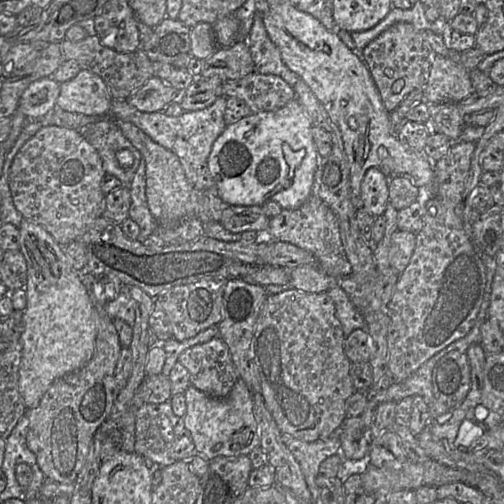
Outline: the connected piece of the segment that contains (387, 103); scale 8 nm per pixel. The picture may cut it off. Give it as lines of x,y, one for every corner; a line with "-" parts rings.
396,23
371,41
361,52
365,63
373,77
385,109
391,113
399,103
416,88
425,87
422,73
422,62
425,57
430,58
430,47
423,39
423,31
410,23

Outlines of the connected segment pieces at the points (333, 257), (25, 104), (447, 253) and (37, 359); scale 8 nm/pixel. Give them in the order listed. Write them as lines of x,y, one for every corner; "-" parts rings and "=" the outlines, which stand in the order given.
311,193
300,207
282,209
278,215
270,218
266,232
272,239
291,243
310,252
316,258
318,268
331,277
340,279
352,273
343,254
337,218
316,193
=
51,77
37,79
22,92
17,109
27,120
40,120
55,108
58,95
58,82
=
453,142
447,154
434,163
434,194
425,203
423,226
416,233
413,254
399,275
390,301
385,307
388,318
386,365
387,373
394,383
404,381
436,353
467,335
476,322
483,302
486,285
485,268
464,230
462,219
462,193
475,147
476,144
471,142
=
24,217
18,229
19,250
25,259
27,271
27,305
23,311
18,387
26,409
32,409
39,405
43,395
56,380
81,369
90,361
95,350
97,312
81,281
81,273
71,267
63,246
59,245
42,226

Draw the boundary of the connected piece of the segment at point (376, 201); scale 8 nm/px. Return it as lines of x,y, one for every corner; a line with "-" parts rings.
370,167
361,182
360,207
374,217
385,211
388,203
388,180
378,167

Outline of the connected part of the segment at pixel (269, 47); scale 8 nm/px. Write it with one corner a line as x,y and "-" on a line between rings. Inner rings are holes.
256,9
248,36
248,47
254,62
254,72
279,76
291,87
299,77
283,62
278,47
270,39
263,22
263,14

